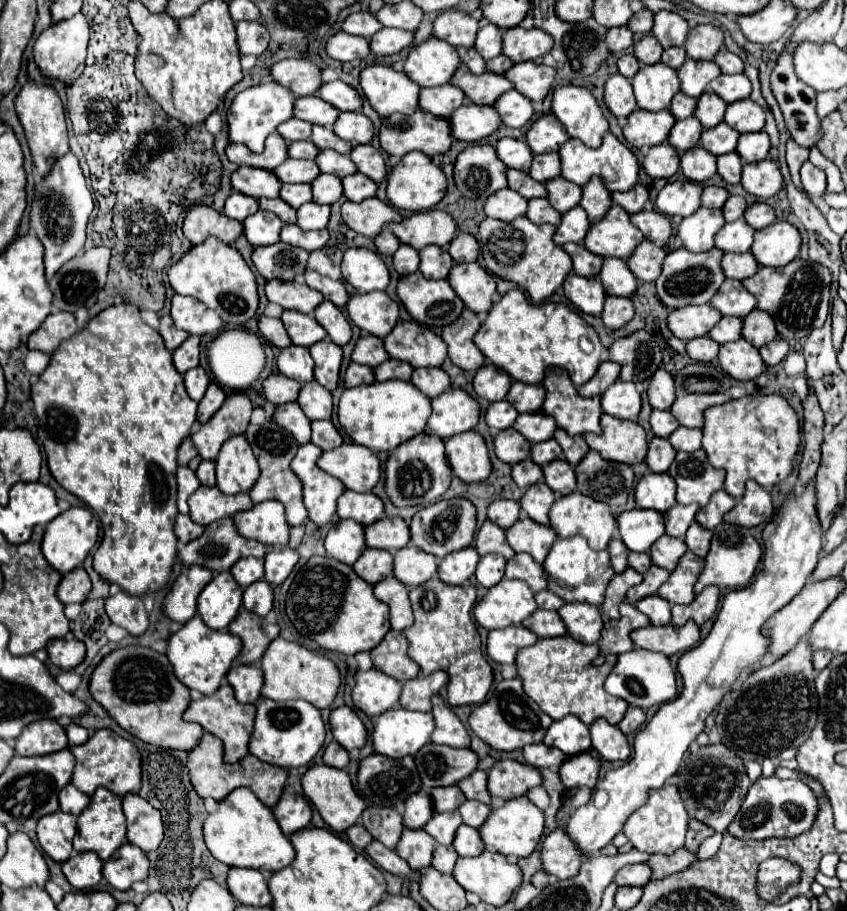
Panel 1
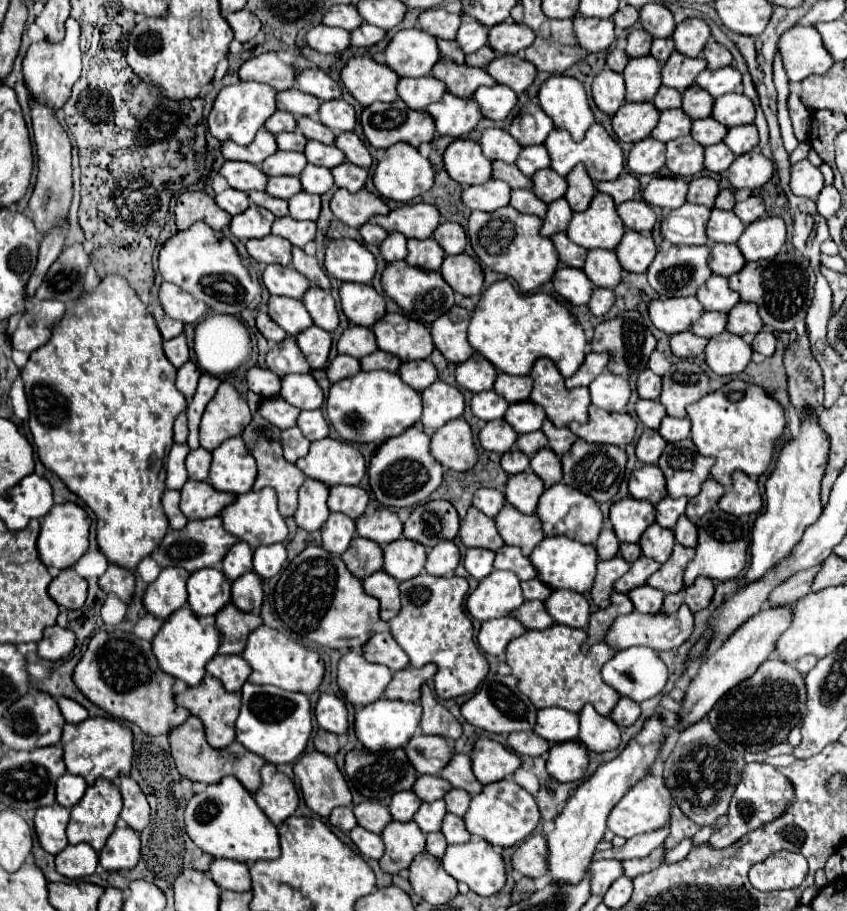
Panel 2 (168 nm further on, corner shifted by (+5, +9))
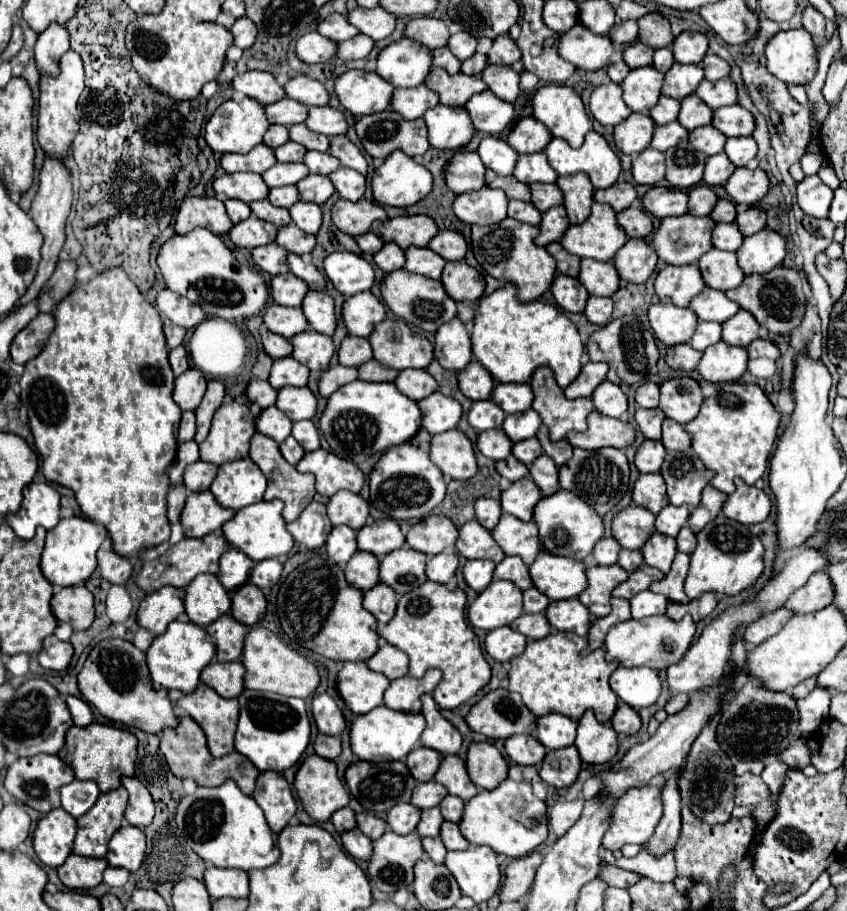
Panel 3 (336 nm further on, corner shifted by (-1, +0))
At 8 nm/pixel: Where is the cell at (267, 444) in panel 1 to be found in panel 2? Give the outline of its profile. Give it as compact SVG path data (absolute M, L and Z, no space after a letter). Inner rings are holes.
M254 414L252 422L246 426L246 430L242 434L242 440L244 440L248 452L258 462L258 476L256 476L256 482L254 482L254 490L262 490L266 486L274 488L278 492L280 514L284 518L294 516L294 512L298 508L298 488L302 486L302 482L304 482L306 476L304 476L304 472L300 472L300 468L296 468L294 464L290 464L290 462L284 460L282 448L280 448L280 430L274 424L268 424L268 420L264 420L262 416Z

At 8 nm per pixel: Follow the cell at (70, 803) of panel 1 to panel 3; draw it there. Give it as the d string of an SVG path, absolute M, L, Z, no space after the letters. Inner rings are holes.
M78 779L64 785L60 793L62 793L62 807L76 819L84 815L88 809L92 809L92 805L100 795L98 785L94 785L94 781L78 781Z

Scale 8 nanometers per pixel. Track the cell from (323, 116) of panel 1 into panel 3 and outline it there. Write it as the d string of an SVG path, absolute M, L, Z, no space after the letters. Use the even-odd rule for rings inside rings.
M282 99L278 103L266 105L266 117L270 123L280 123L280 125L296 125L296 123L304 123L308 117L308 109L304 105L300 105L294 99Z

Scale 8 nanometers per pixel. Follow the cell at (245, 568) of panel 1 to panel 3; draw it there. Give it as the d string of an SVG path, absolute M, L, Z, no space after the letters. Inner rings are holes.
M228 549L220 557L218 579L224 585L224 589L232 595L238 587L242 587L250 579L250 569L254 569L254 561L250 561L250 557L246 557L238 549Z

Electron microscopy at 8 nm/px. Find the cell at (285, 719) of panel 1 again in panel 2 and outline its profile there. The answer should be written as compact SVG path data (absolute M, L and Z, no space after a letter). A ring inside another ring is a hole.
M246 682L242 686L242 706L236 720L236 742L250 752L262 756L270 764L294 762L306 748L312 734L310 700L306 694L288 692L276 686L256 686Z

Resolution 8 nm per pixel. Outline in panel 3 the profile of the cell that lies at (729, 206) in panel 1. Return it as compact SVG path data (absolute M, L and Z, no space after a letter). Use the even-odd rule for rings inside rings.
M720 199L710 215L716 223L734 223L736 219L736 205L732 201L724 201Z

